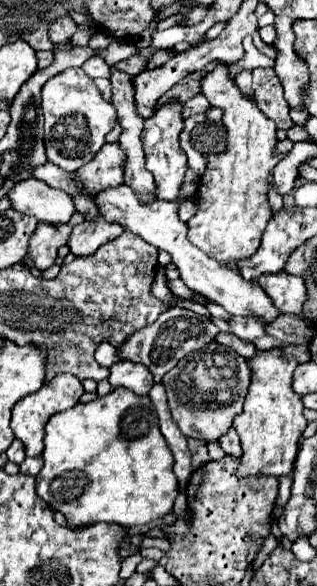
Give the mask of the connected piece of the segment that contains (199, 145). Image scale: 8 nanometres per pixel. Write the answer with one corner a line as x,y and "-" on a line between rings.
213,121
197,123
193,129
191,145
199,153
219,153
221,149
225,149
225,127
223,127
223,123
213,123

